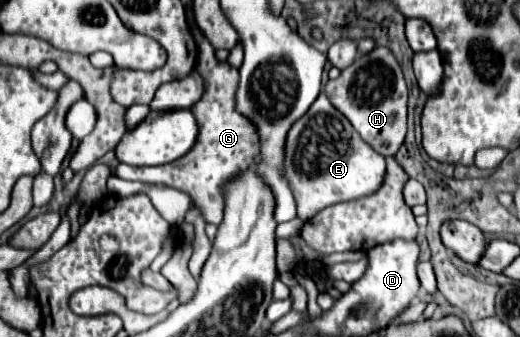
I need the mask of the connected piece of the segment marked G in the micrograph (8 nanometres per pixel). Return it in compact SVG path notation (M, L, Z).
M193 25L191 29L193 39L197 43L197 71L205 75L207 89L205 97L191 107L197 123L201 125L201 137L193 147L193 153L169 163L152 167L135 167L119 163L117 177L127 181L149 181L153 185L165 185L173 189L185 189L191 195L193 205L201 209L207 223L219 225L223 221L225 209L225 189L223 185L229 183L239 173L247 171L253 165L253 157L257 155L257 135L249 129L249 121L233 111L233 89L237 89L237 69L229 63L221 63L215 59L215 49L207 41L207 37Z

